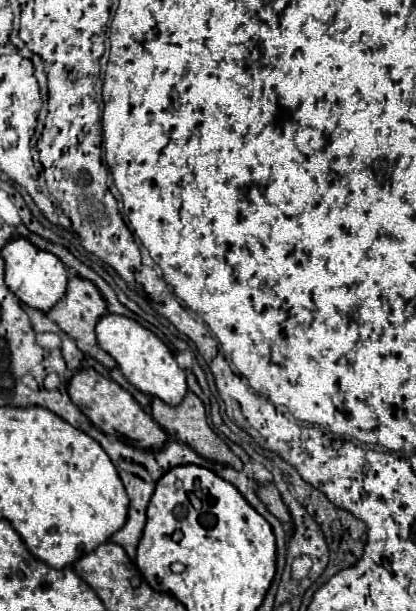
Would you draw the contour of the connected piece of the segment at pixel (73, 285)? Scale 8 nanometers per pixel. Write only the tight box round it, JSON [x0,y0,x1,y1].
[48,276,116,368]

